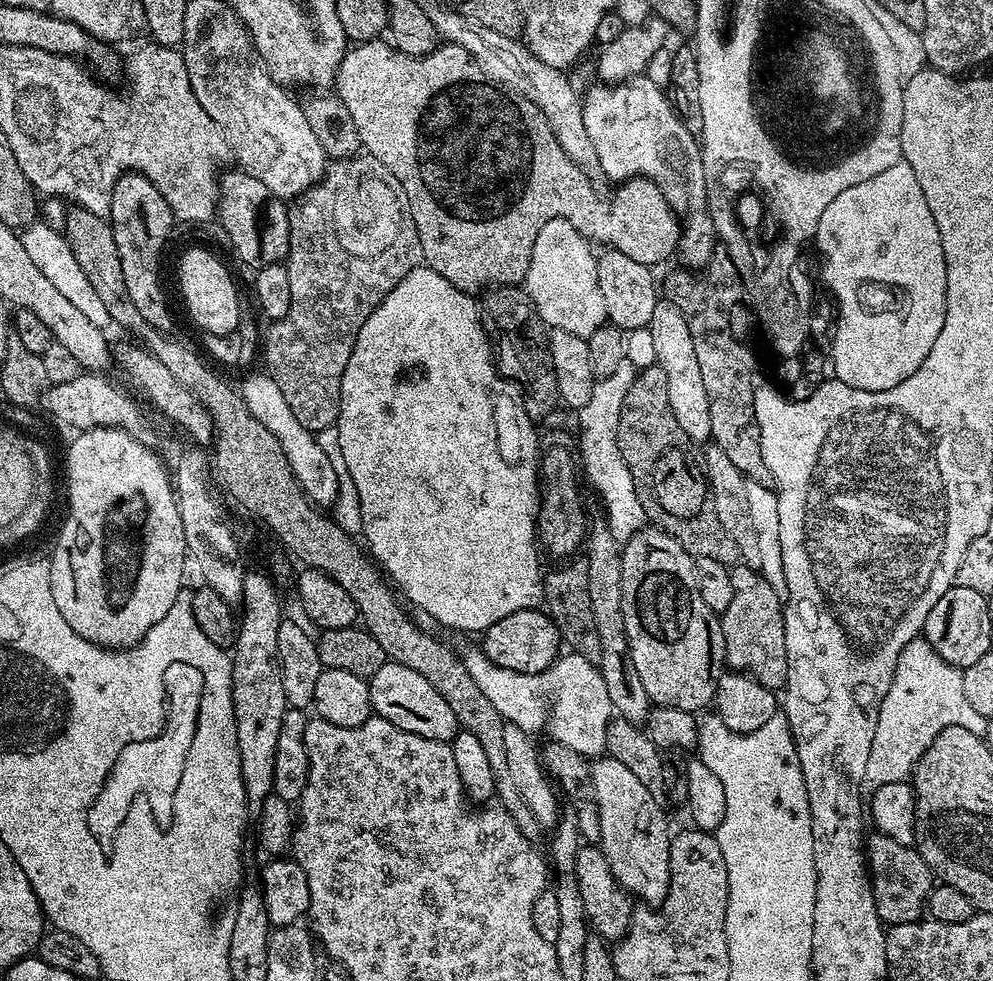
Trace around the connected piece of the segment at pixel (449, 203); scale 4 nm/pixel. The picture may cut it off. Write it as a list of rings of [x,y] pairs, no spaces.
[[[372,38],[369,44],[360,44],[353,47],[351,50],[344,53],[344,60],[340,64],[340,75],[337,76],[335,82],[335,89],[338,91],[340,101],[343,102],[345,108],[348,109],[348,114],[350,119],[356,123],[356,128],[359,130],[361,143],[370,150],[374,150],[374,155],[377,160],[382,161],[388,168],[389,172],[395,174],[398,181],[399,187],[403,192],[410,198],[412,203],[412,213],[414,214],[414,222],[418,226],[418,234],[420,235],[420,241],[422,242],[422,250],[424,251],[424,259],[426,261],[427,267],[431,268],[432,271],[439,274],[439,276],[445,276],[448,281],[451,282],[453,286],[461,290],[472,290],[468,288],[484,288],[483,290],[491,290],[497,286],[520,286],[525,283],[528,279],[528,268],[532,265],[532,251],[534,250],[536,243],[538,242],[538,234],[542,234],[542,226],[546,226],[546,222],[557,218],[577,218],[576,216],[581,216],[584,220],[604,220],[604,240],[605,245],[619,249],[620,252],[624,254],[630,254],[632,258],[643,264],[649,266],[656,266],[659,260],[664,260],[667,258],[671,252],[675,253],[677,251],[680,238],[682,235],[682,220],[678,215],[675,208],[668,203],[667,197],[664,196],[664,191],[658,187],[658,185],[653,182],[653,180],[647,178],[629,178],[619,185],[620,188],[612,196],[612,204],[608,200],[603,200],[598,193],[592,189],[592,184],[588,181],[589,173],[584,169],[580,168],[579,165],[575,164],[570,157],[567,156],[566,152],[562,150],[562,146],[558,144],[558,139],[555,138],[555,134],[552,132],[552,128],[548,125],[547,119],[540,112],[540,107],[536,105],[535,101],[528,94],[523,91],[515,92],[512,88],[503,88],[482,65],[479,64],[480,60],[477,59],[475,55],[468,52],[466,49],[461,48],[457,44],[445,43],[443,46],[437,47],[436,51],[431,52],[428,56],[408,56],[404,52],[398,52],[392,47],[391,43],[385,42],[384,44],[380,41],[380,38]]]

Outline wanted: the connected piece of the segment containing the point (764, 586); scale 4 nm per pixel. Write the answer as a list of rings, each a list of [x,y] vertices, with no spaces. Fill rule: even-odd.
[[[755,567],[739,568],[734,572],[736,593],[730,606],[722,614],[726,660],[733,669],[743,670],[755,676],[760,683],[777,686],[776,684],[782,683],[790,676],[788,628],[784,625],[781,589]]]

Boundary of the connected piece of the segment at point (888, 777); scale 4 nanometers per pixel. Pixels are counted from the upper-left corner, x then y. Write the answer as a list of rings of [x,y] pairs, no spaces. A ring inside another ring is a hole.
[[[924,638],[909,639],[906,650],[901,656],[900,665],[896,669],[896,678],[880,707],[880,718],[876,723],[875,744],[871,750],[870,762],[866,766],[866,780],[869,785],[883,786],[907,781],[912,767],[920,759],[921,763],[929,755],[930,749],[937,740],[957,726],[971,725],[973,723],[971,720],[976,716],[977,705],[970,695],[969,681],[967,684],[963,674],[960,673],[963,671],[955,663],[947,659],[944,661],[926,641],[920,639]]]

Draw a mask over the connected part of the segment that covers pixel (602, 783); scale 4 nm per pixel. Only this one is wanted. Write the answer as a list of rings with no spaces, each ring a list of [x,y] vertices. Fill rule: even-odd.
[[[611,754],[601,755],[591,761],[592,789],[596,794],[597,811],[600,813],[600,839],[598,846],[606,854],[615,878],[625,892],[648,906],[660,906],[668,899],[672,887],[673,833],[668,833],[668,816],[660,809],[657,793],[642,783],[621,760]]]

